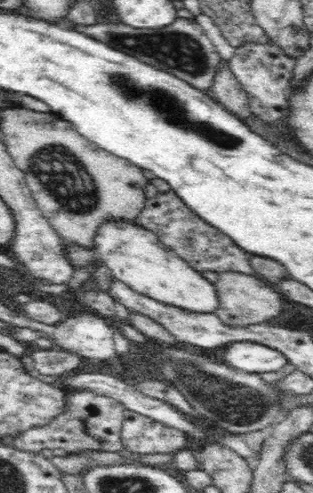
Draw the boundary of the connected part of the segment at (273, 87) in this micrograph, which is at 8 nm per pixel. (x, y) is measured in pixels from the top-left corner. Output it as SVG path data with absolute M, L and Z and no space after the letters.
M246 42L235 49L234 55L228 59L228 66L234 77L246 91L250 110L269 123L283 123L287 111L287 97L292 85L296 60L287 56L275 44Z

